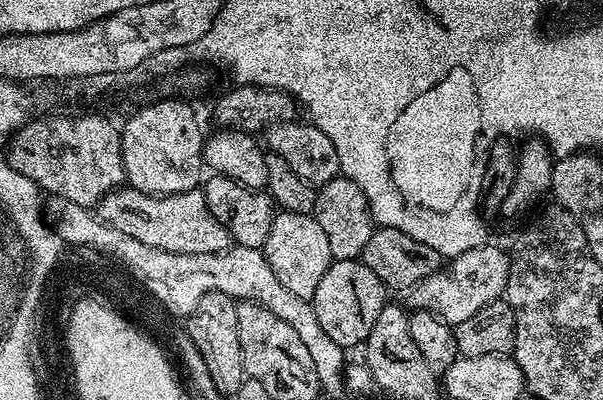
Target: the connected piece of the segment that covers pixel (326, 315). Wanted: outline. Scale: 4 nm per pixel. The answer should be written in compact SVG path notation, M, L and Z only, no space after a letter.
M360 259L334 260L330 264L327 274L319 281L312 298L315 318L319 318L319 326L323 326L325 333L332 341L339 342L339 346L346 350L364 345L365 339L371 334L371 326L375 326L375 318L379 318L379 310L387 303L387 289L385 283Z

